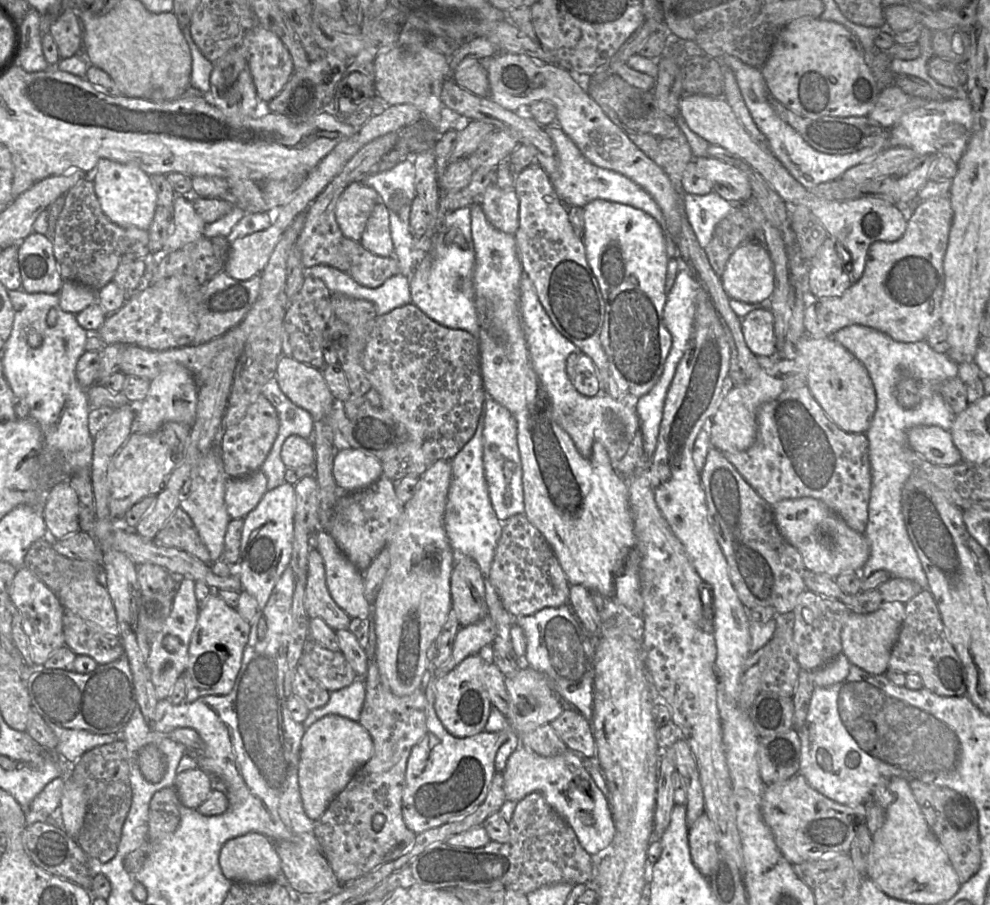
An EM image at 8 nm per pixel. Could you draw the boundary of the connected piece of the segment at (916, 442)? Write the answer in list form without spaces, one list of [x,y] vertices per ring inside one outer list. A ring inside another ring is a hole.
[[[913,427],[908,431],[908,442],[914,452],[929,463],[953,466],[962,462],[951,432],[941,427]]]

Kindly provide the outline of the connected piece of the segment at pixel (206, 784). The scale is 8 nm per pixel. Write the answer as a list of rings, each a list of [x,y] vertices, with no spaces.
[[[201,768],[179,772],[173,788],[182,805],[198,809],[214,790],[213,777]]]

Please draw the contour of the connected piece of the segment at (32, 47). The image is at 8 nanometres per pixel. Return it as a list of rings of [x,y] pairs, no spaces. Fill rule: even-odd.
[[[30,8],[21,20],[21,51],[16,65],[27,72],[40,72],[47,70],[50,64],[44,57],[41,45],[40,25],[43,15]]]

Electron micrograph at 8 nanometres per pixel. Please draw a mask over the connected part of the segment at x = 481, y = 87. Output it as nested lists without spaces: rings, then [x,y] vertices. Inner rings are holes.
[[[463,60],[453,72],[453,80],[463,89],[480,97],[489,96],[488,73],[478,60]]]

